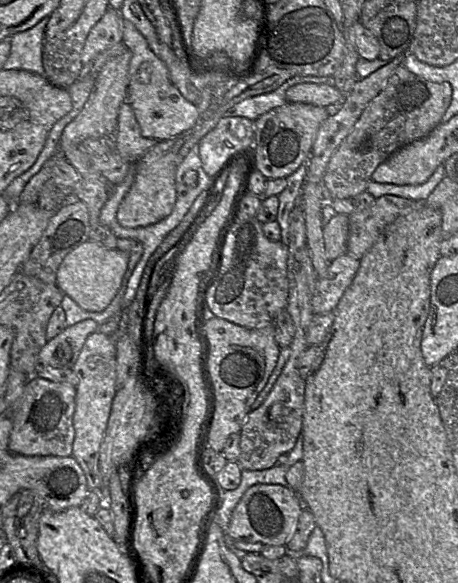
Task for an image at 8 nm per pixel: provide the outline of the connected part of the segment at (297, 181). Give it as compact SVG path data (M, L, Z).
M302 164L294 173L286 178L286 188L277 196L279 208L276 222L281 228L281 242L288 247L289 243L289 214L299 205L299 197L307 178L307 164Z

